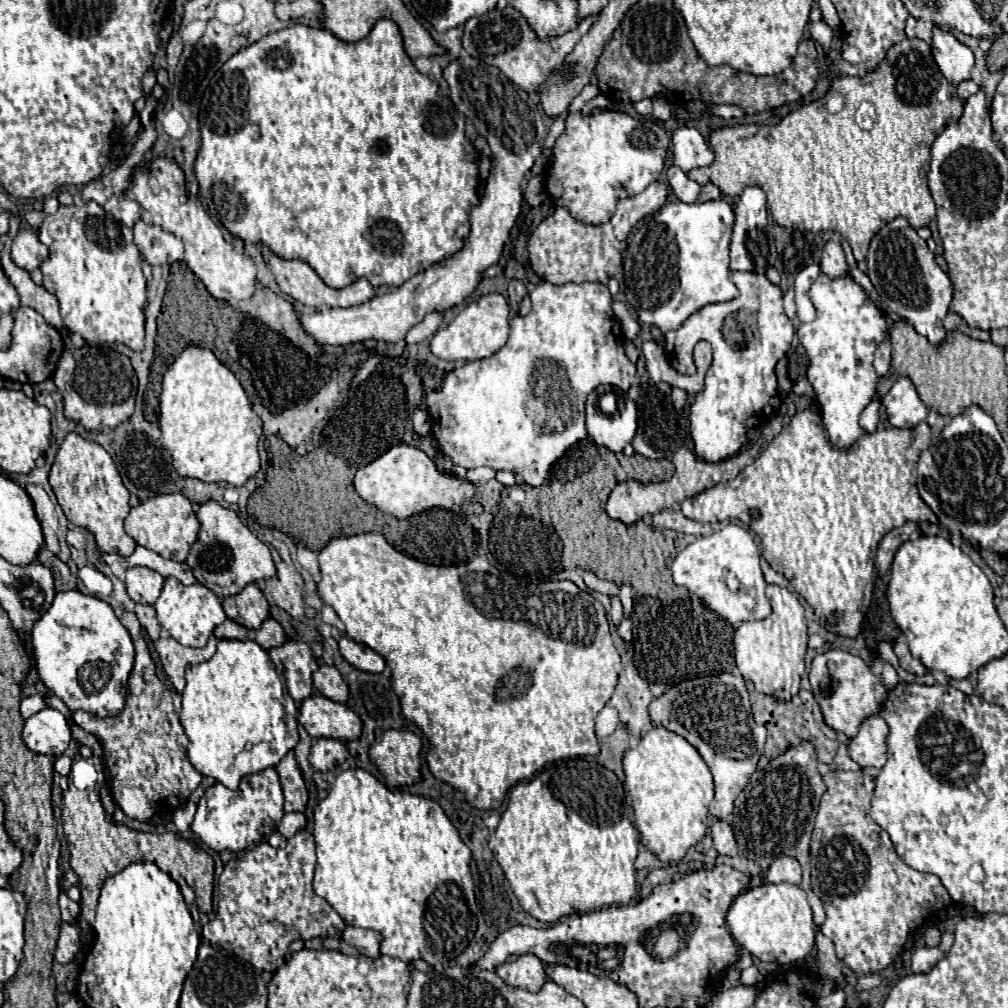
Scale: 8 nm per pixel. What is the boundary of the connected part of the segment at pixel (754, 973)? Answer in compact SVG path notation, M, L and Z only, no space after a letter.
M754 965L748 969L742 969L742 973L740 973L740 985L744 985L744 987L756 987L756 983L762 979L763 976Z

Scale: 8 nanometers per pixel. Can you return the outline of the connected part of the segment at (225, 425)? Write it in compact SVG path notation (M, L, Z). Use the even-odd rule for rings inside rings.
M196 345L186 347L164 373L160 395L160 429L160 441L170 451L172 465L180 477L194 477L208 483L230 483L238 487L260 469L258 439L262 435L262 421L252 411L252 405L234 373L222 365L210 349Z

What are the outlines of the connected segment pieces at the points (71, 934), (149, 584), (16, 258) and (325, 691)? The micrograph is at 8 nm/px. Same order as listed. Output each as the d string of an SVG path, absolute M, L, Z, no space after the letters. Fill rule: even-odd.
M78 919L74 923L62 923L60 925L60 937L54 951L54 959L62 965L70 963L74 955L80 951L80 925Z
M132 567L126 571L126 591L136 603L144 605L154 605L158 599L162 587L164 587L164 577L148 567Z
M22 229L12 243L12 261L26 269L26 271L34 271L40 267L40 263L48 257L48 247L40 243L38 235L34 231Z
M320 665L314 673L312 673L312 681L314 681L314 689L338 703L346 703L348 699L348 685L342 679L342 675L338 673L336 667L332 665Z

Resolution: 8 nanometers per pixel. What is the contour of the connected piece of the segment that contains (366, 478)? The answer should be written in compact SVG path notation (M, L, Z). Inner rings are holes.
M398 443L376 461L360 467L354 477L354 489L366 503L372 503L378 511L398 519L422 513L432 507L452 509L472 499L478 491L474 483L460 479L452 473L438 471L434 461L424 451L410 447L408 443Z

